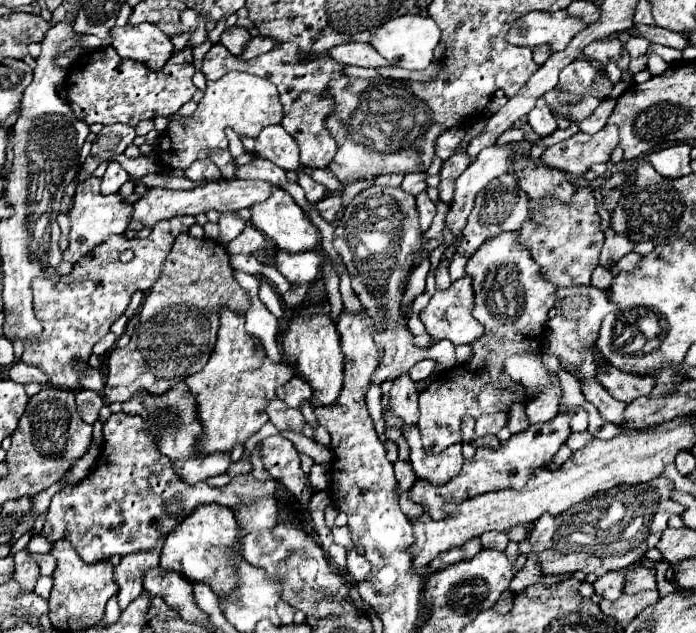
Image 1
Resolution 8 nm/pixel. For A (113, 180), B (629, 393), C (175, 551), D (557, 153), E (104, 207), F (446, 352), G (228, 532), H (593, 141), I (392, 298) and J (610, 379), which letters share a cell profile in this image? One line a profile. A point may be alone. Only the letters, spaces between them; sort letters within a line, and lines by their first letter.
A
B J
C G
D H
E
F I

